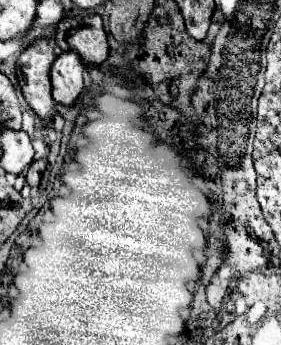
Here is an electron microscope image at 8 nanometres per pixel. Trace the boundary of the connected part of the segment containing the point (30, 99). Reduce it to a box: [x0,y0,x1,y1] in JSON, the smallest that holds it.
[18,40,56,120]

